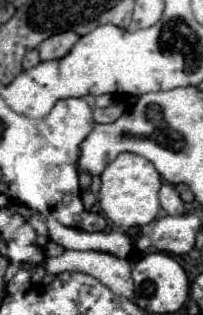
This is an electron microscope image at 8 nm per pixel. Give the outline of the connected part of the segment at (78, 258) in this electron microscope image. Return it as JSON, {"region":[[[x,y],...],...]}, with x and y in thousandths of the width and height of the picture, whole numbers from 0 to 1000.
{"region":[[[325,794],[276,819],[227,819],[217,851],[236,870],[305,870],[305,863],[414,863],[493,889],[512,908],[562,921],[562,933],[601,946],[650,946],[660,895],[650,895],[650,851],[640,832],[611,819],[571,819],[532,800],[414,794],[355,800]]]}

